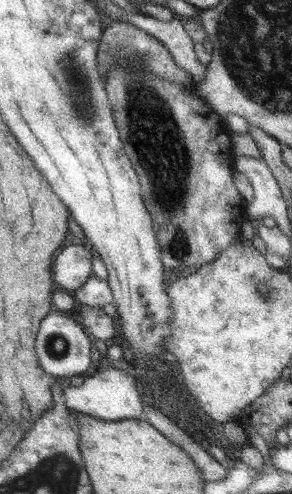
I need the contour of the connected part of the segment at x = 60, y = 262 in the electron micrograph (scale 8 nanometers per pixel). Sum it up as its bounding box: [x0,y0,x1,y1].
[54,242,94,291]

